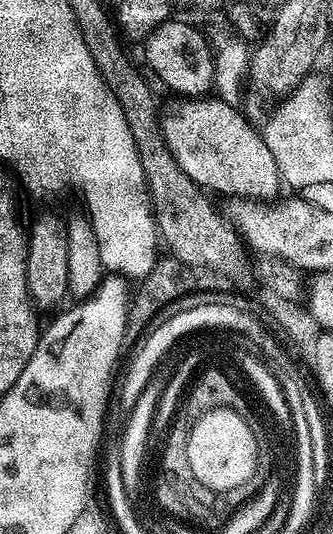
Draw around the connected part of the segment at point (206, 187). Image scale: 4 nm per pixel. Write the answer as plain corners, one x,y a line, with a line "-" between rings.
184,100
184,105
168,121
166,118
162,122
161,132
181,171
197,182
200,189
212,194
224,193
231,197
236,193
239,197
251,197
247,199
277,196
281,180
262,132
256,127
254,129
234,109
232,102
207,100

